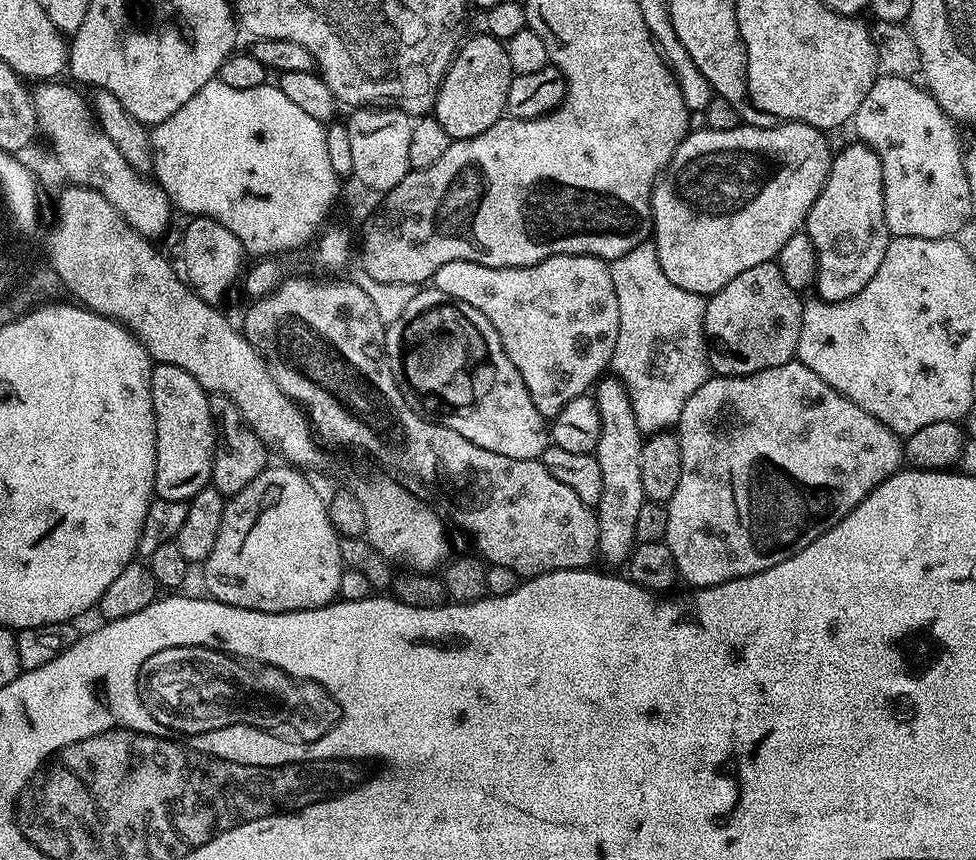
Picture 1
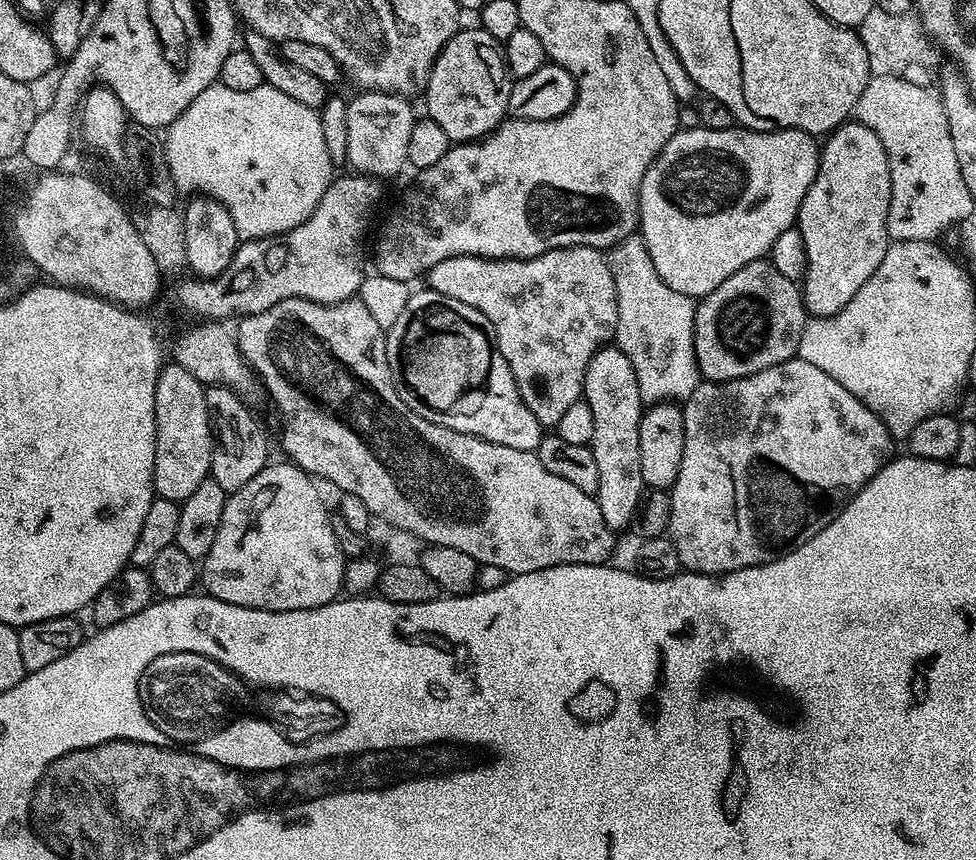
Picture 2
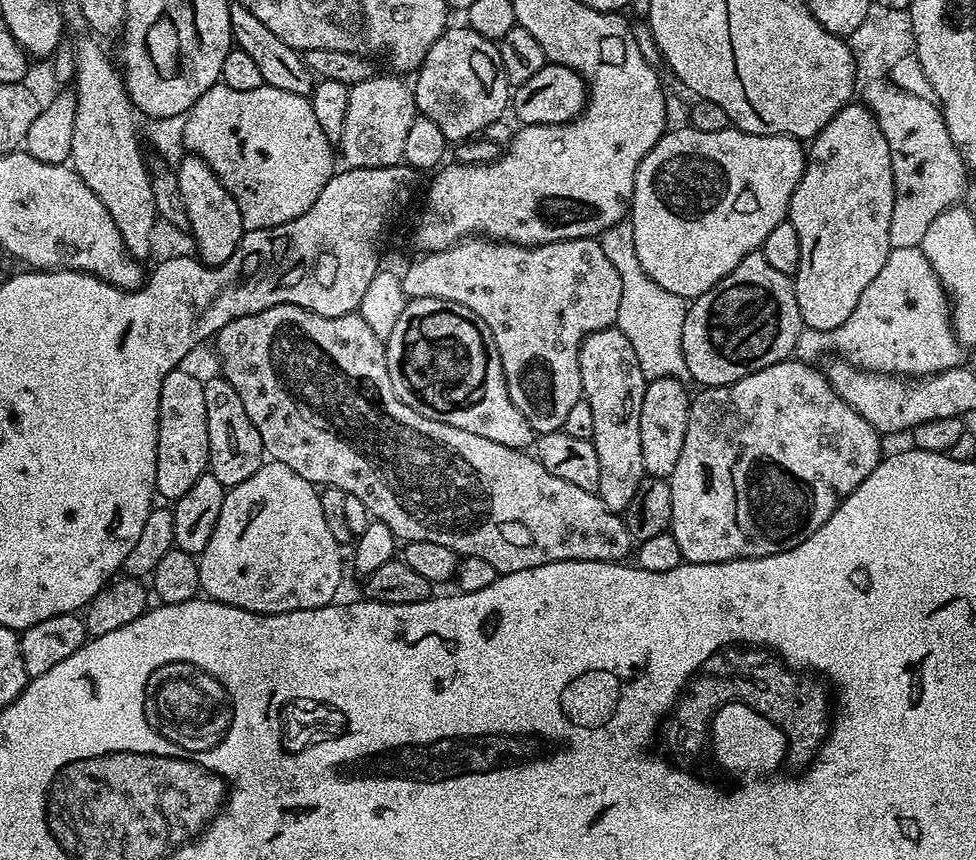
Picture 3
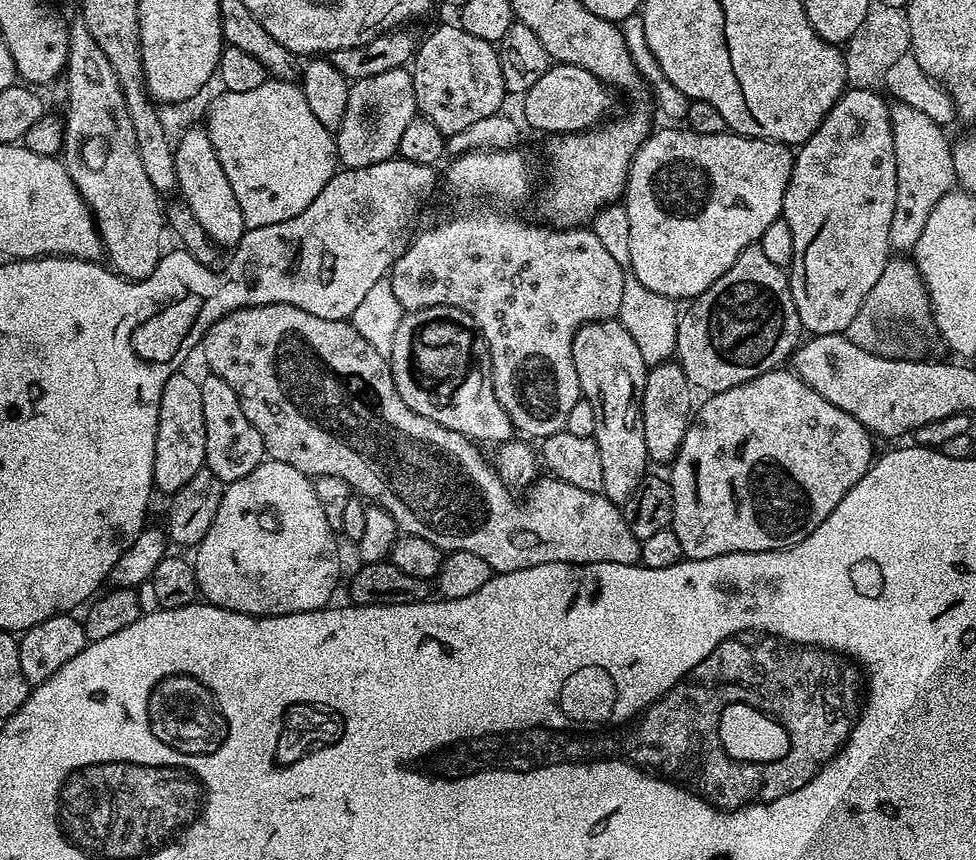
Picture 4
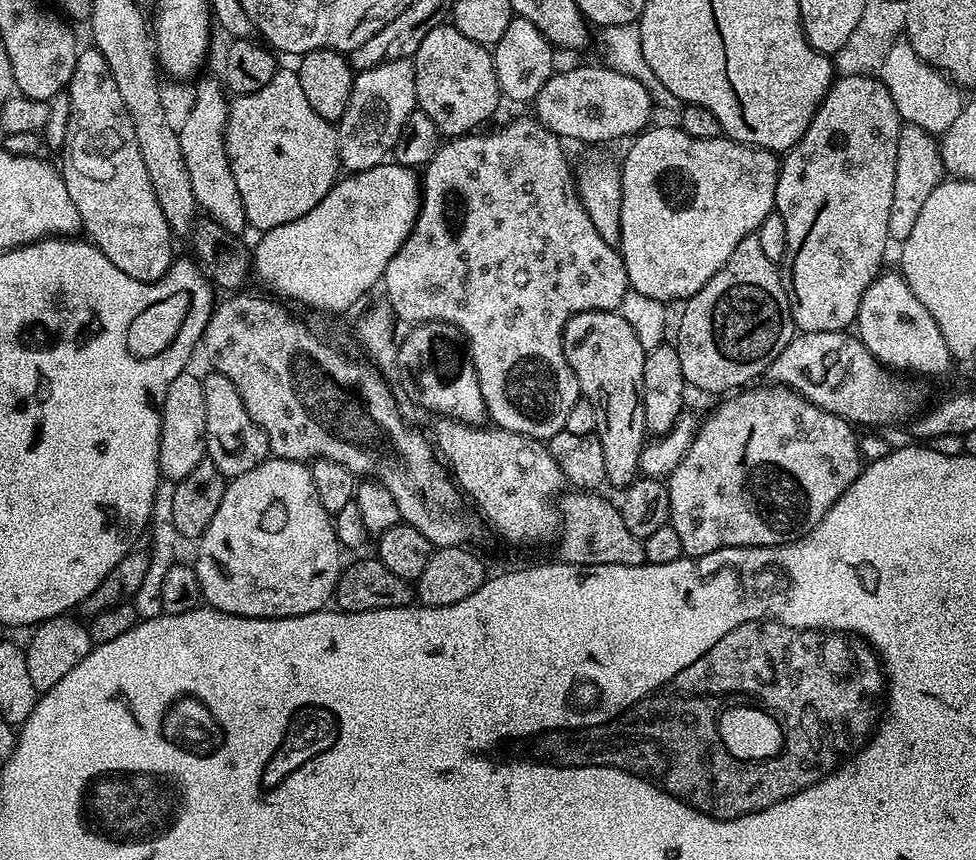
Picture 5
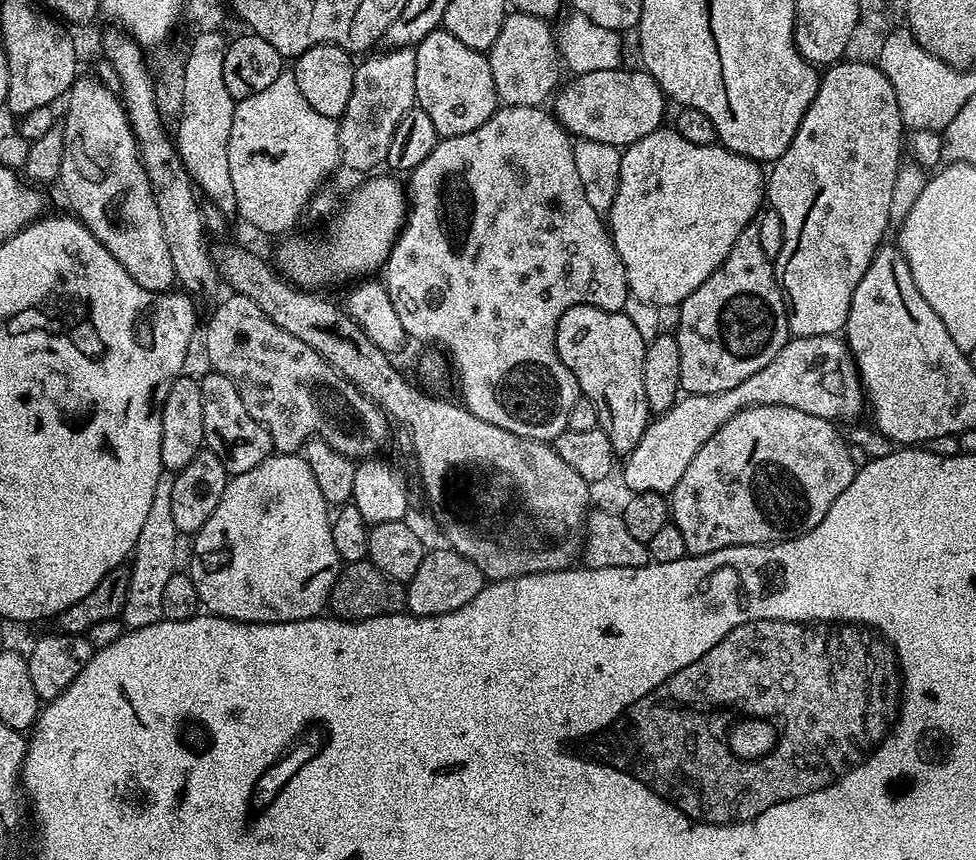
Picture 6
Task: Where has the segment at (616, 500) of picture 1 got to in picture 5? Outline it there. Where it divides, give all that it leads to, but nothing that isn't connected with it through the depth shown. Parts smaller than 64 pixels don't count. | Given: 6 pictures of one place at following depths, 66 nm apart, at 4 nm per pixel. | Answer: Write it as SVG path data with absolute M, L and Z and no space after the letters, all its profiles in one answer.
M619 311L579 312L566 322L564 327L564 353L570 370L574 370L574 378L578 378L578 386L583 399L594 406L596 415L596 431L594 435L602 442L602 455L606 461L605 481L614 487L623 489L637 479L640 472L640 455L646 443L644 427L644 411L642 410L642 366L646 349L638 342L638 334L620 316Z

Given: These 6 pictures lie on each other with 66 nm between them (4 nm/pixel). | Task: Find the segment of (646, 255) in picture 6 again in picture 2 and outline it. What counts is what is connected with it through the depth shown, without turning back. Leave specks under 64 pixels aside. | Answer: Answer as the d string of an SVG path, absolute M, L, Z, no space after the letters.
M733 126L726 130L698 127L696 129L681 128L676 131L670 138L670 142L666 142L666 146L660 151L656 161L646 170L640 187L638 235L644 241L646 250L650 254L650 262L654 262L654 270L658 270L658 278L662 278L662 282L666 282L666 286L670 286L670 290L678 290L678 294L703 298L706 294L710 294L710 290L722 286L722 282L726 282L726 278L730 278L730 274L734 274L734 270L742 270L742 266L746 266L750 262L765 259L771 253L775 240L782 235L782 230L795 225L796 215L802 206L802 198L806 198L806 190L810 190L810 186L818 174L820 149L821 145L818 143L817 137L812 136L809 132L793 128L779 128L777 132L754 132L751 128L743 126Z

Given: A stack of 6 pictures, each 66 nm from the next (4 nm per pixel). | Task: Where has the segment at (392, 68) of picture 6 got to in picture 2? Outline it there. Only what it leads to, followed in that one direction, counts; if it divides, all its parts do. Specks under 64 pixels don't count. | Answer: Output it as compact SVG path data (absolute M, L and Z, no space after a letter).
M363 90L355 93L356 97L348 100L348 113L346 114L346 164L353 173L362 176L374 176L385 178L392 176L400 167L408 164L406 145L410 142L410 130L414 130L418 119L417 113L412 113L412 108L407 99L397 96L394 92L365 92Z

